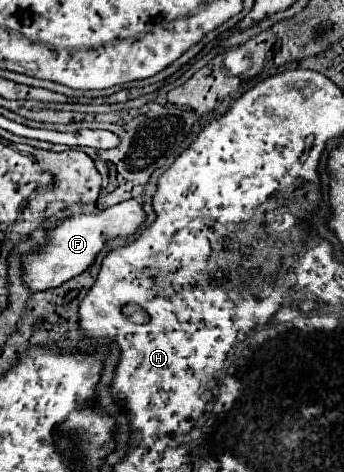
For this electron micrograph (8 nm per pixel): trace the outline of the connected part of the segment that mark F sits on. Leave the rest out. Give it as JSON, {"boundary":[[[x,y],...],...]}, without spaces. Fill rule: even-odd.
{"boundary":[[[137,198],[121,202],[103,212],[97,212],[97,214],[71,216],[69,220],[55,226],[55,230],[51,232],[49,246],[45,246],[39,254],[29,254],[27,258],[23,258],[25,282],[29,284],[29,288],[33,288],[33,292],[61,286],[63,282],[71,280],[73,276],[85,272],[95,262],[95,258],[99,256],[99,252],[103,250],[103,246],[109,238],[135,234],[143,226],[145,218],[147,218],[147,214],[143,210],[143,204]]]}

